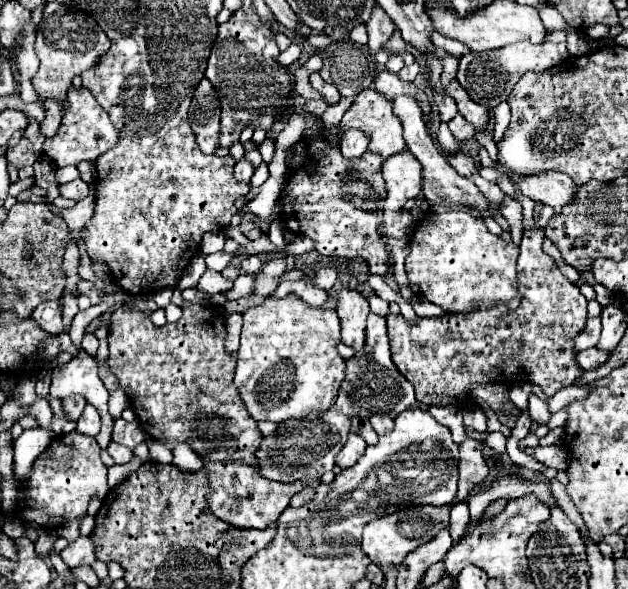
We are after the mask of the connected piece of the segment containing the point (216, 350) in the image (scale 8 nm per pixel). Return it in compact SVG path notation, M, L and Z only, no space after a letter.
M182 303L182 317L176 323L166 323L164 327L156 327L144 311L136 311L132 307L118 307L110 315L110 359L108 365L112 373L118 377L120 385L124 387L126 395L130 397L130 405L138 415L140 427L156 439L158 443L166 445L170 451L178 443L190 445L200 459L204 461L242 461L248 465L256 465L258 457L256 451L262 443L262 433L258 423L248 415L234 383L234 369L236 369L236 353L226 351L226 323L224 323L224 309L218 305L200 305L200 303Z

